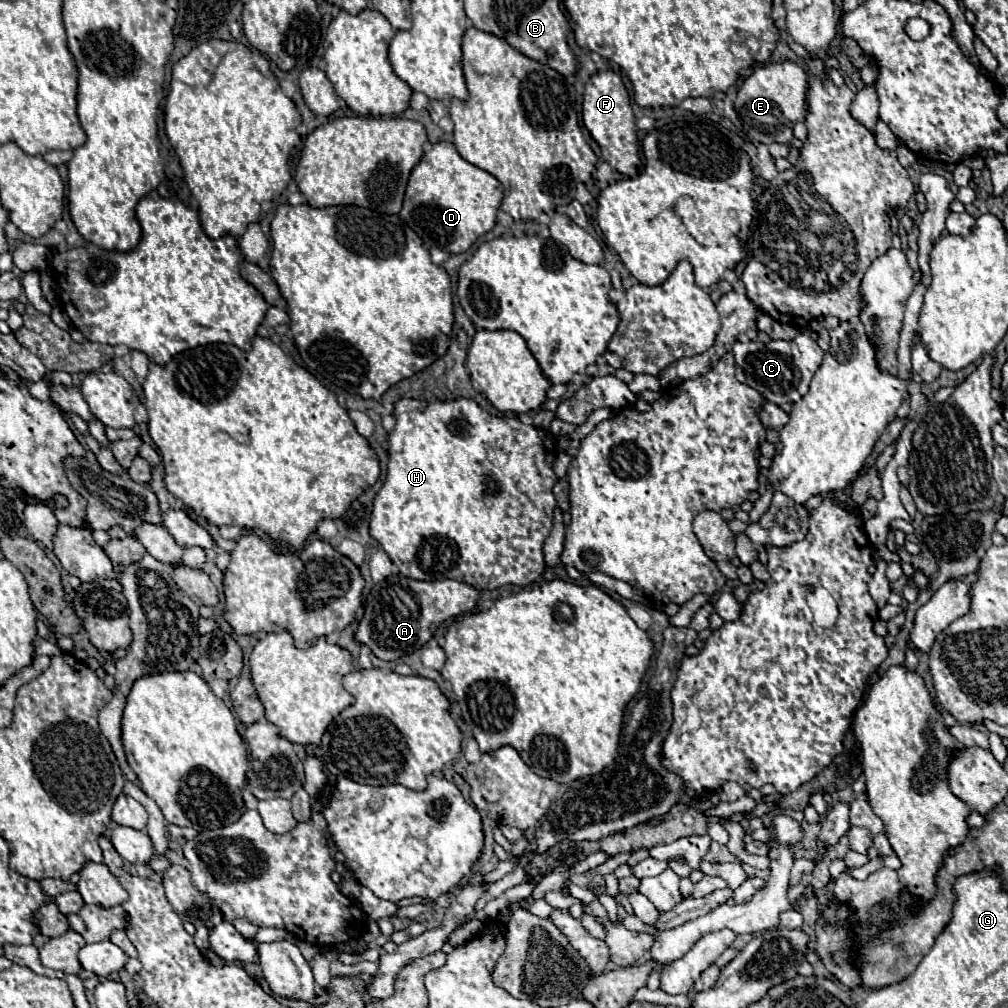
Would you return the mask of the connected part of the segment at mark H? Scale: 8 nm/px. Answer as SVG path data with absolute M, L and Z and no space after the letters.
M402 398L394 406L396 426L388 434L390 450L388 450L388 482L380 488L380 492L374 498L372 504L372 516L370 516L370 536L380 542L380 546L388 552L390 560L398 566L400 574L414 580L460 580L476 590L494 590L504 584L514 586L526 586L540 578L540 574L546 568L544 562L544 540L550 536L552 530L552 510L556 506L556 498L552 494L552 486L558 480L552 466L550 456L544 444L544 436L538 428L520 422L518 418L498 418L482 410L474 400L458 398L452 402L422 402L422 400L410 400Z

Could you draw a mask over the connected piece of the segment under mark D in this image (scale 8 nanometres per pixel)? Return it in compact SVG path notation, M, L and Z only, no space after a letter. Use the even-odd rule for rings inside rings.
M436 142L432 144L424 156L420 158L418 166L412 170L408 186L406 186L406 196L404 196L404 206L400 210L400 218L422 238L424 246L430 248L442 248L450 254L462 254L466 252L482 234L494 228L496 224L496 214L500 208L504 196L502 184L488 174L486 170L480 170L466 162L450 142Z

